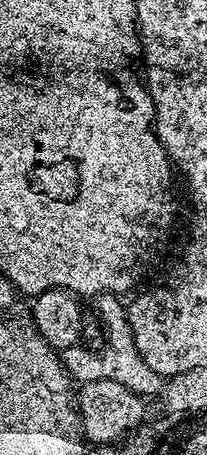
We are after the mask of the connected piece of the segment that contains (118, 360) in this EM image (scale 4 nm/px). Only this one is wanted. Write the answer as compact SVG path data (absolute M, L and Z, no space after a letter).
M98 294L94 299L96 314L104 325L104 347L101 350L87 350L84 344L77 344L62 351L62 361L69 373L79 381L115 380L122 388L141 396L159 395L162 390L162 379L150 368L138 352L128 324L128 311L125 303L114 294Z

